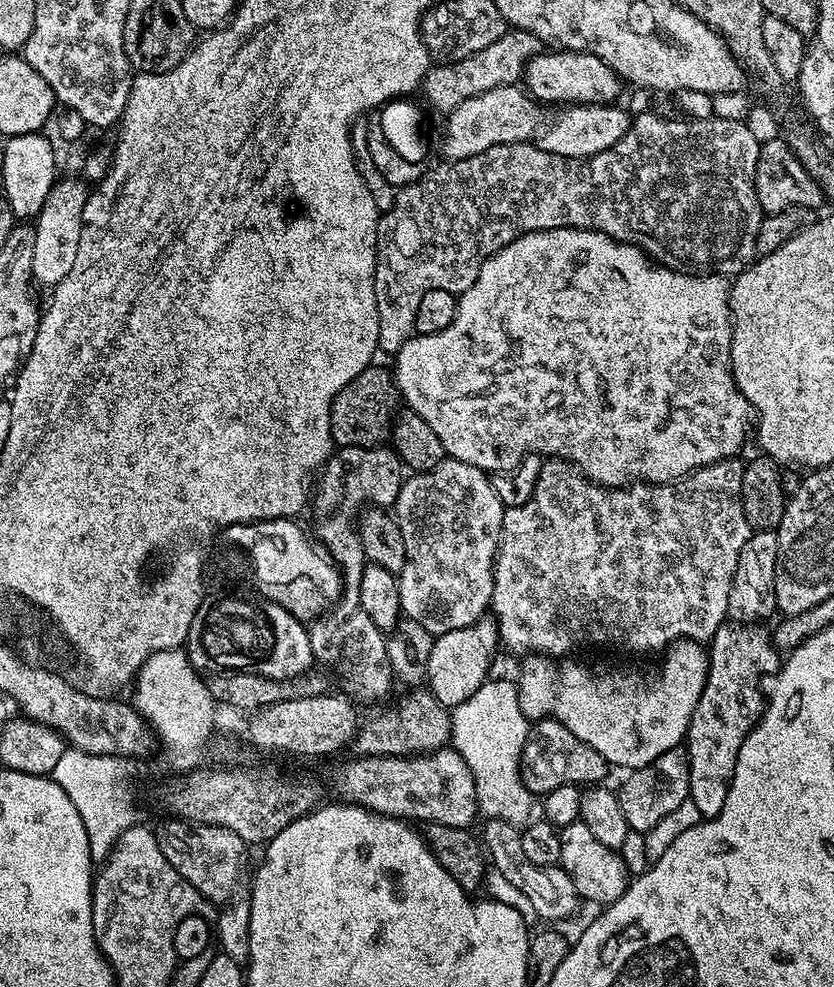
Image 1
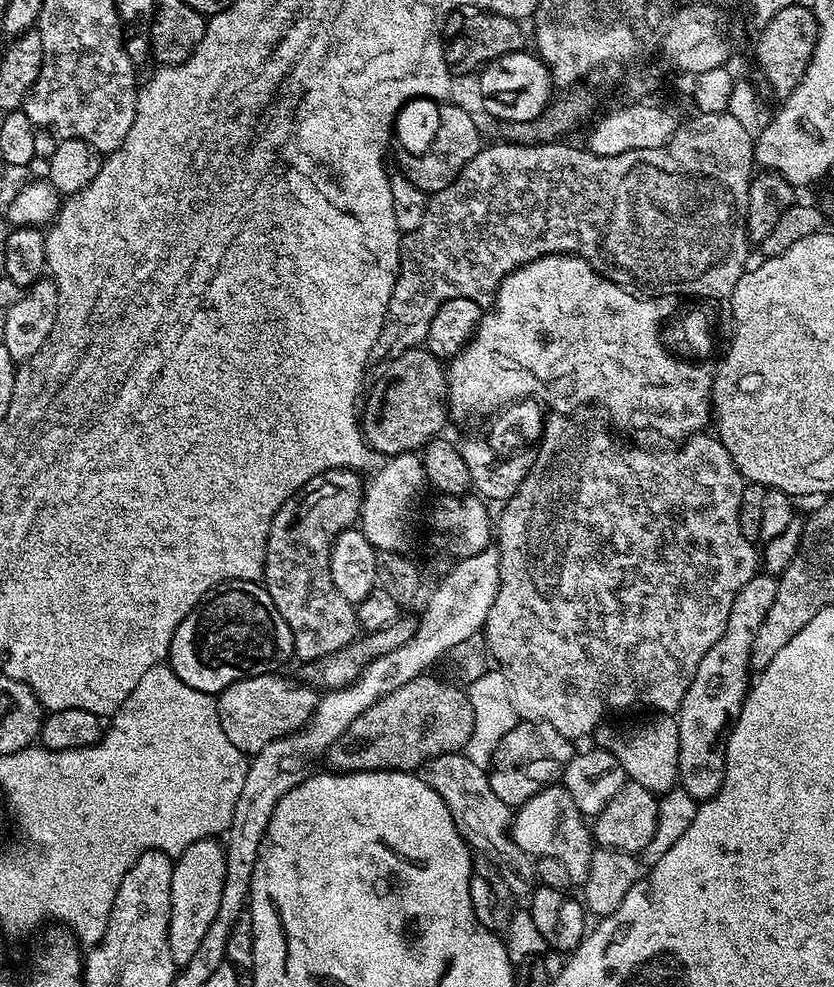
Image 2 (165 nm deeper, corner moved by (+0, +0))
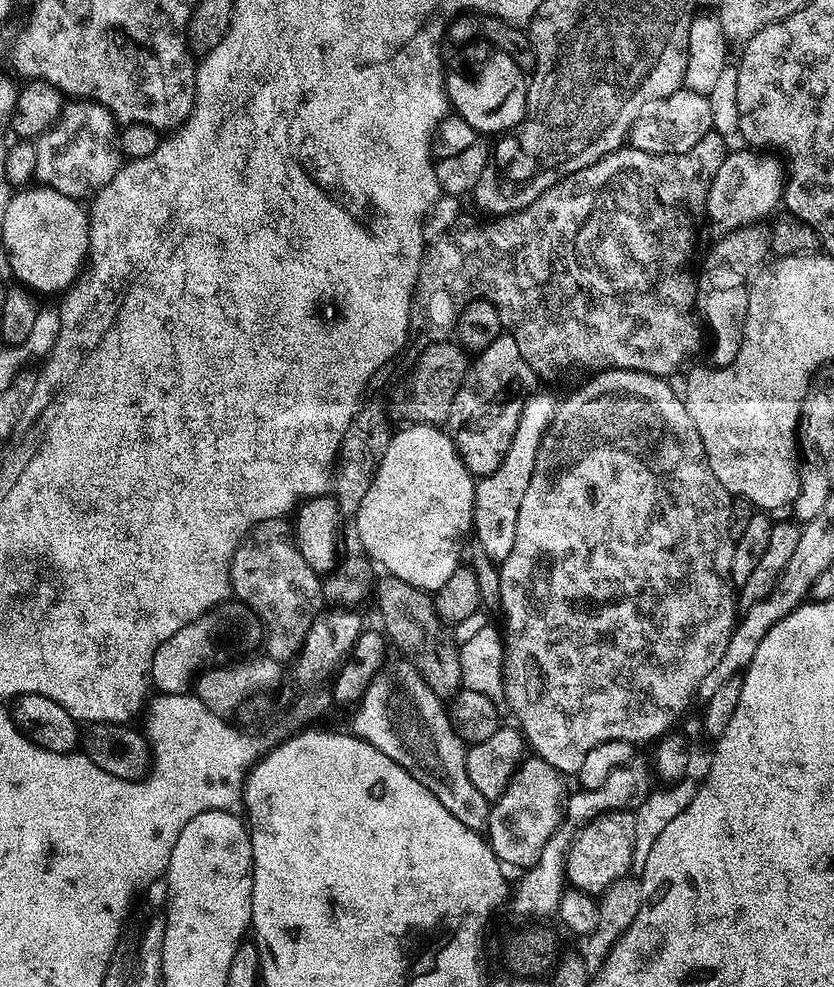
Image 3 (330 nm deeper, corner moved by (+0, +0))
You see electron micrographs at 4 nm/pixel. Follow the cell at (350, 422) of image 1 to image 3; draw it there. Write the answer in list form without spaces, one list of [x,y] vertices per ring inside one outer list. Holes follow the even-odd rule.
[[[428,342],[423,346],[425,348],[416,360],[416,376],[410,377],[408,384],[400,384],[393,390],[388,408],[398,419],[404,420],[400,422],[440,426],[448,419],[452,399],[464,381],[470,360],[464,349],[455,342]]]

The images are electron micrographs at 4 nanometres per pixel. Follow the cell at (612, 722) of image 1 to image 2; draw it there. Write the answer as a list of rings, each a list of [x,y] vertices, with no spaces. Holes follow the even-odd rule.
[[[660,714],[655,718],[657,720],[640,724],[625,736],[615,736],[610,729],[601,727],[598,744],[616,755],[625,777],[631,783],[641,784],[654,793],[663,794],[671,792],[678,784],[678,726],[671,715]]]

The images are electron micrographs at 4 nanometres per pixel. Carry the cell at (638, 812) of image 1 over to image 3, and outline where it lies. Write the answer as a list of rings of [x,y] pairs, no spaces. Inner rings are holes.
[[[609,810],[596,817],[576,836],[566,861],[566,880],[573,889],[600,894],[615,880],[627,877],[632,870],[635,815],[628,810]]]

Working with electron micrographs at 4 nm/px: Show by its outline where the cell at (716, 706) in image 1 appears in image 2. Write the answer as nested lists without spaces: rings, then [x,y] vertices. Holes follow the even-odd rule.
[[[757,574],[738,590],[738,598],[734,598],[734,606],[730,606],[730,618],[726,622],[726,630],[710,650],[706,650],[706,658],[698,662],[698,670],[690,682],[690,690],[686,690],[686,698],[682,698],[676,725],[678,726],[678,784],[686,794],[690,794],[697,802],[708,800],[724,781],[726,758],[724,748],[728,745],[728,733],[740,716],[740,705],[748,695],[750,687],[750,654],[752,643],[758,626],[767,618],[770,606],[776,601],[777,577],[772,574]]]

